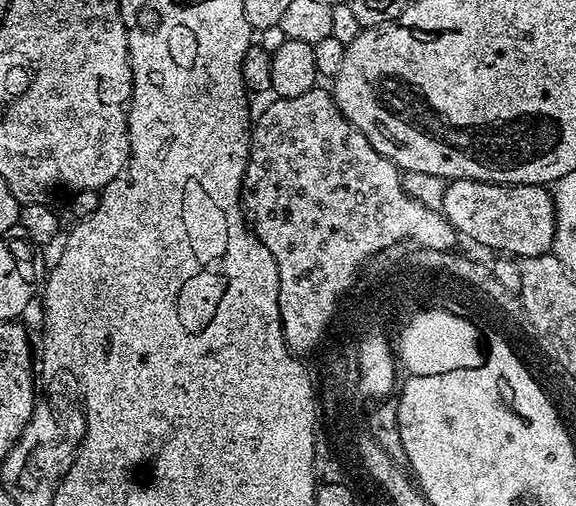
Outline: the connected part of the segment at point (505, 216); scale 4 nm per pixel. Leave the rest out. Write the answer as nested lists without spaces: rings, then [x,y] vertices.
[[[453,179],[448,183],[446,197],[442,197],[442,214],[461,236],[473,239],[480,247],[489,247],[492,253],[503,253],[517,260],[546,255],[552,251],[556,228],[556,207],[552,204],[552,191],[534,183],[483,183],[477,179]]]

